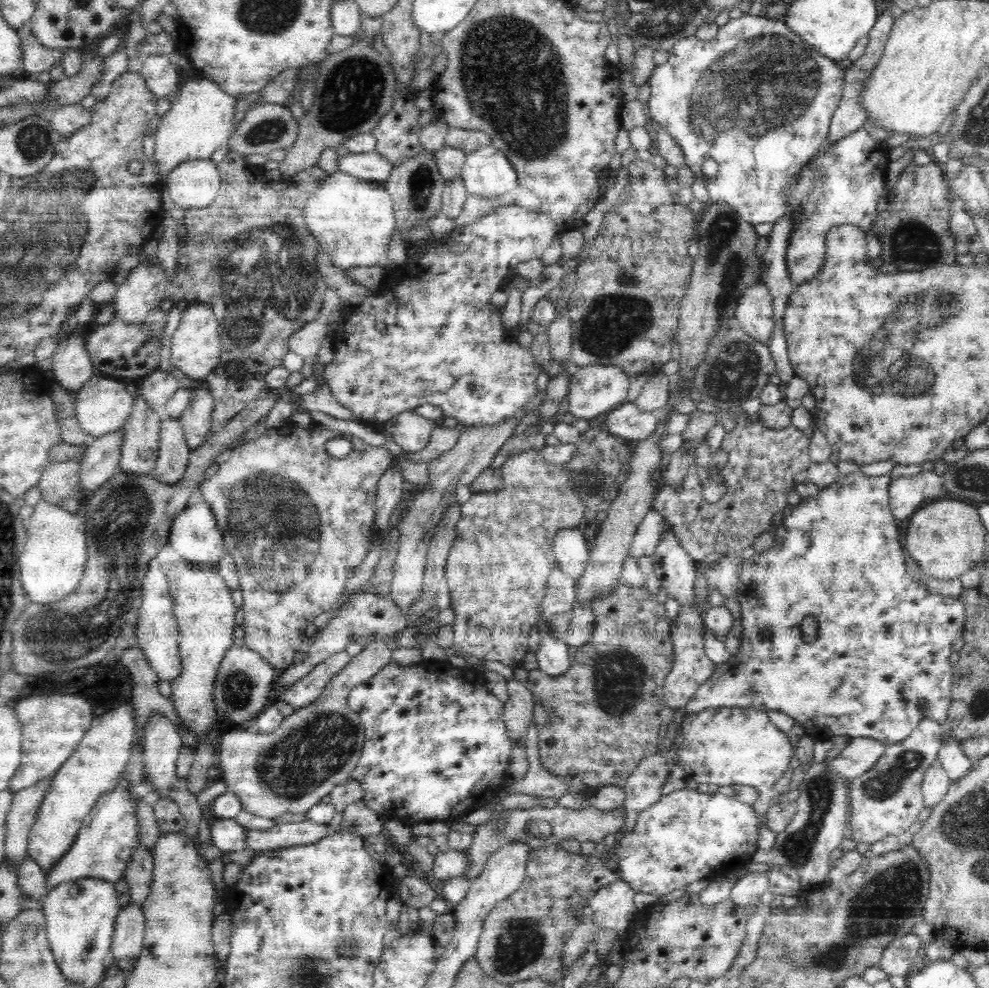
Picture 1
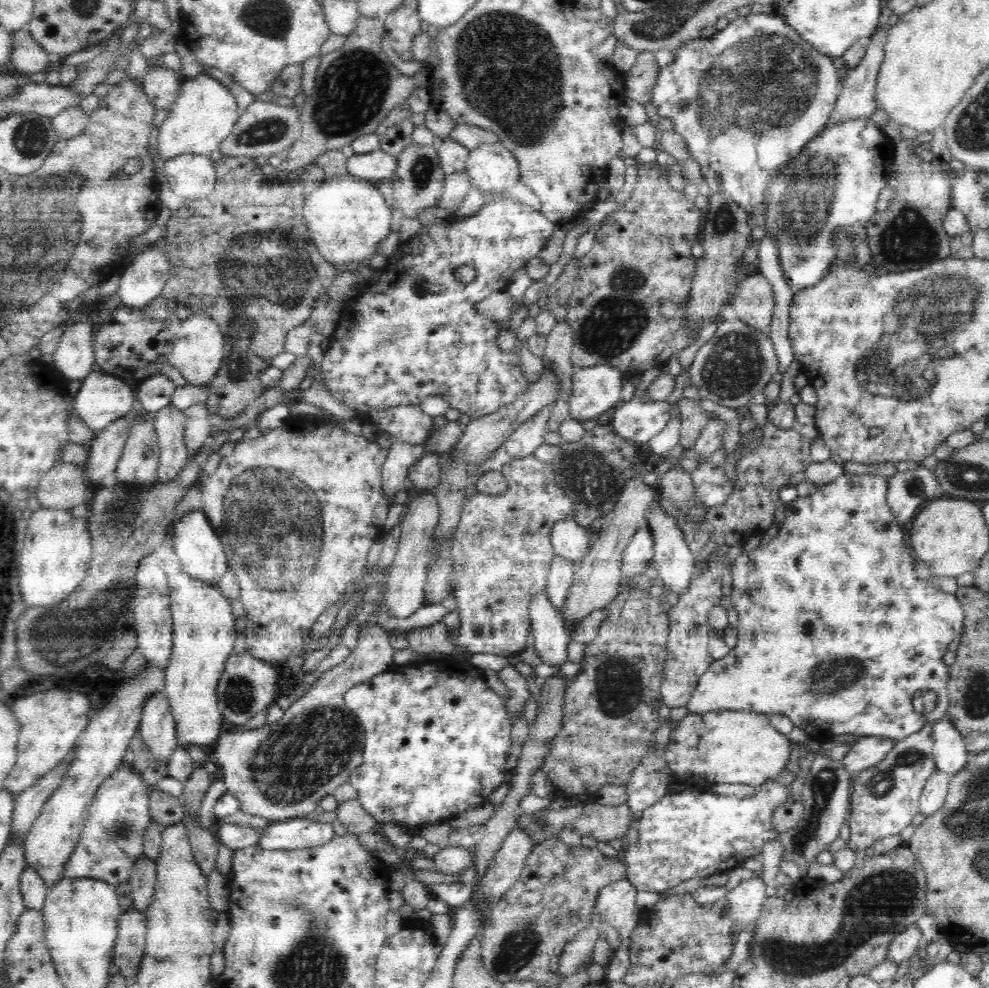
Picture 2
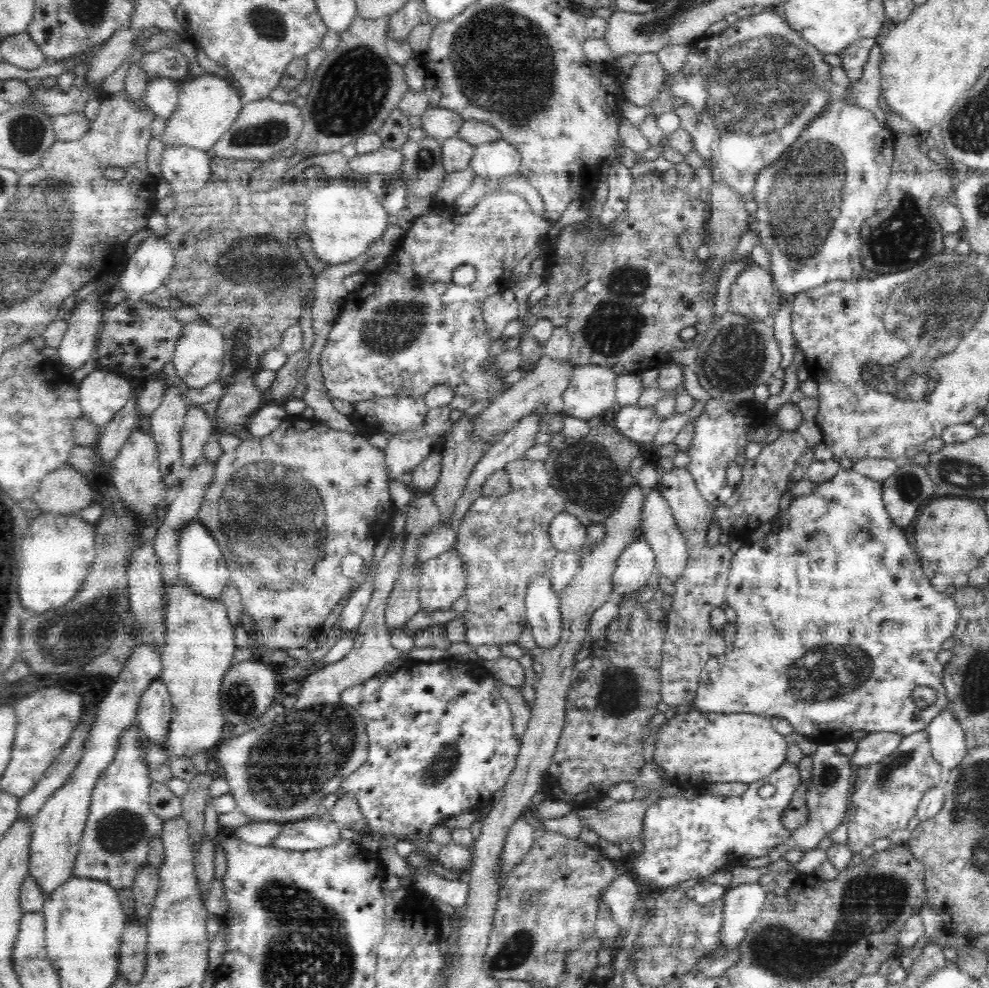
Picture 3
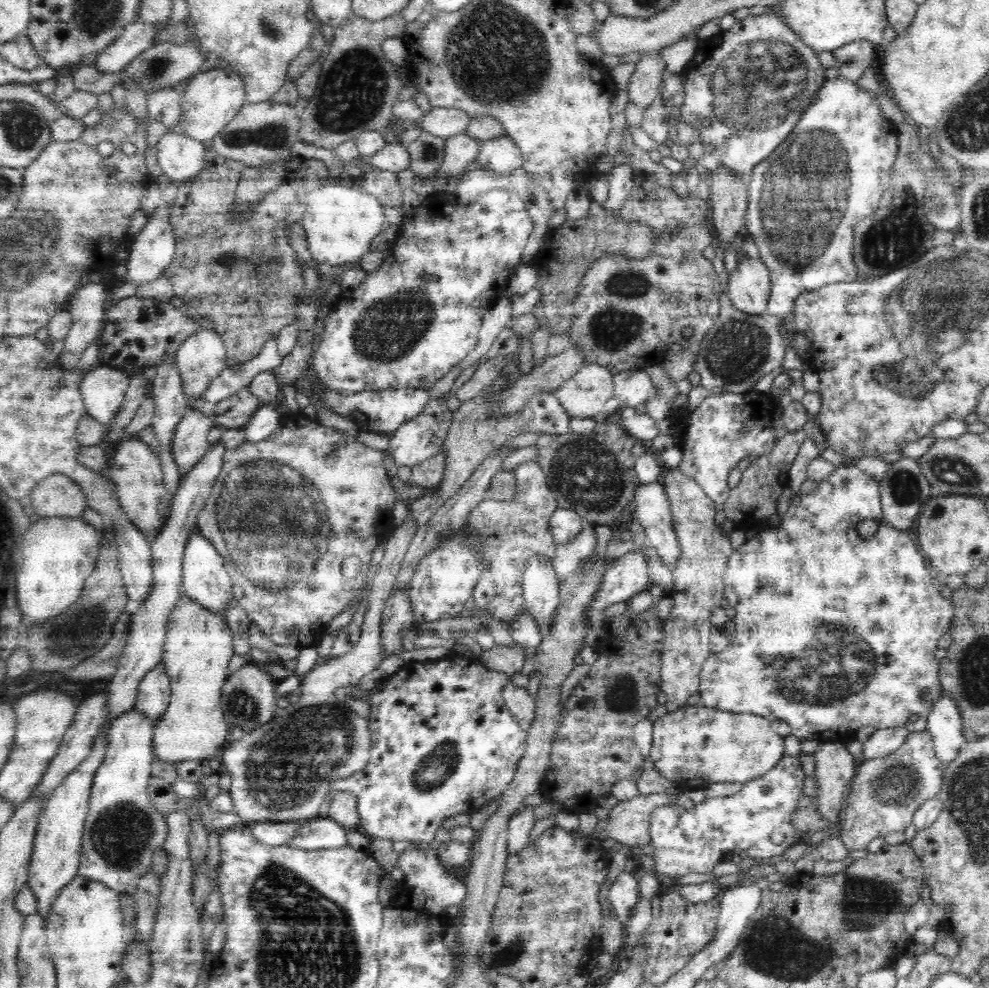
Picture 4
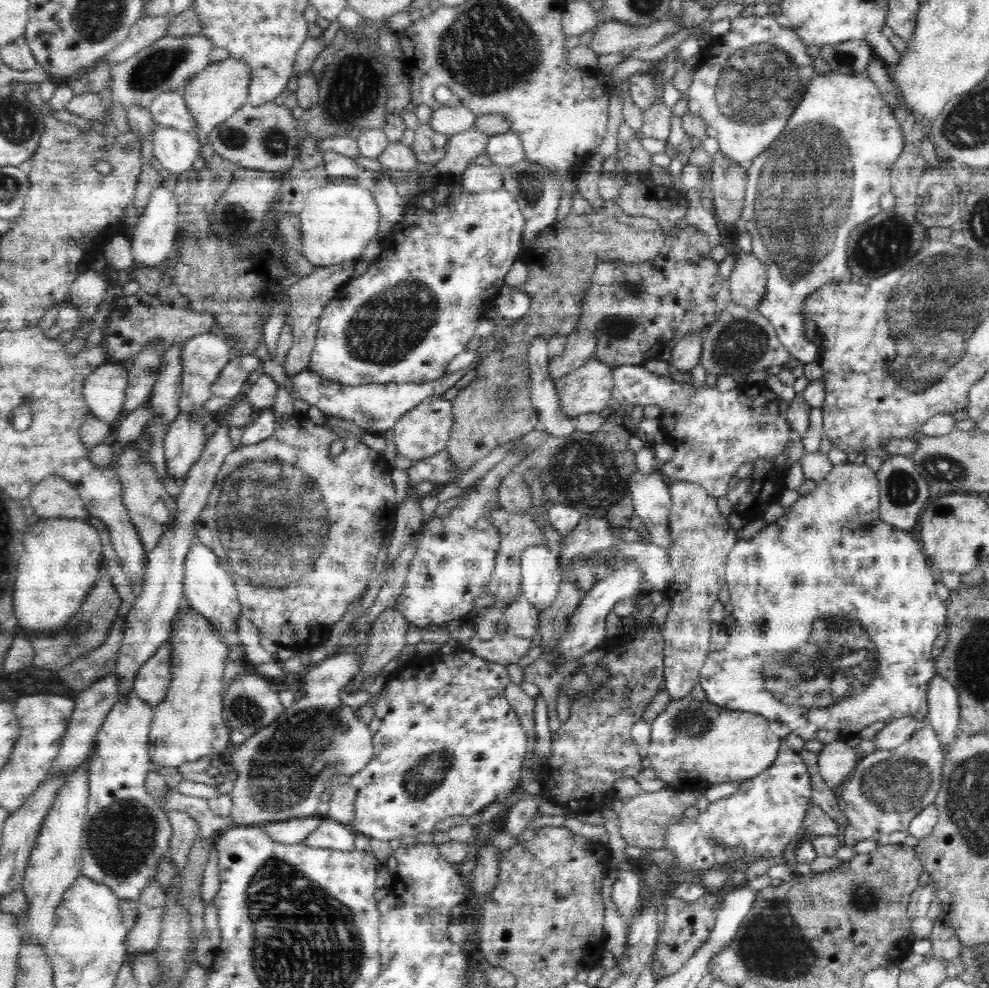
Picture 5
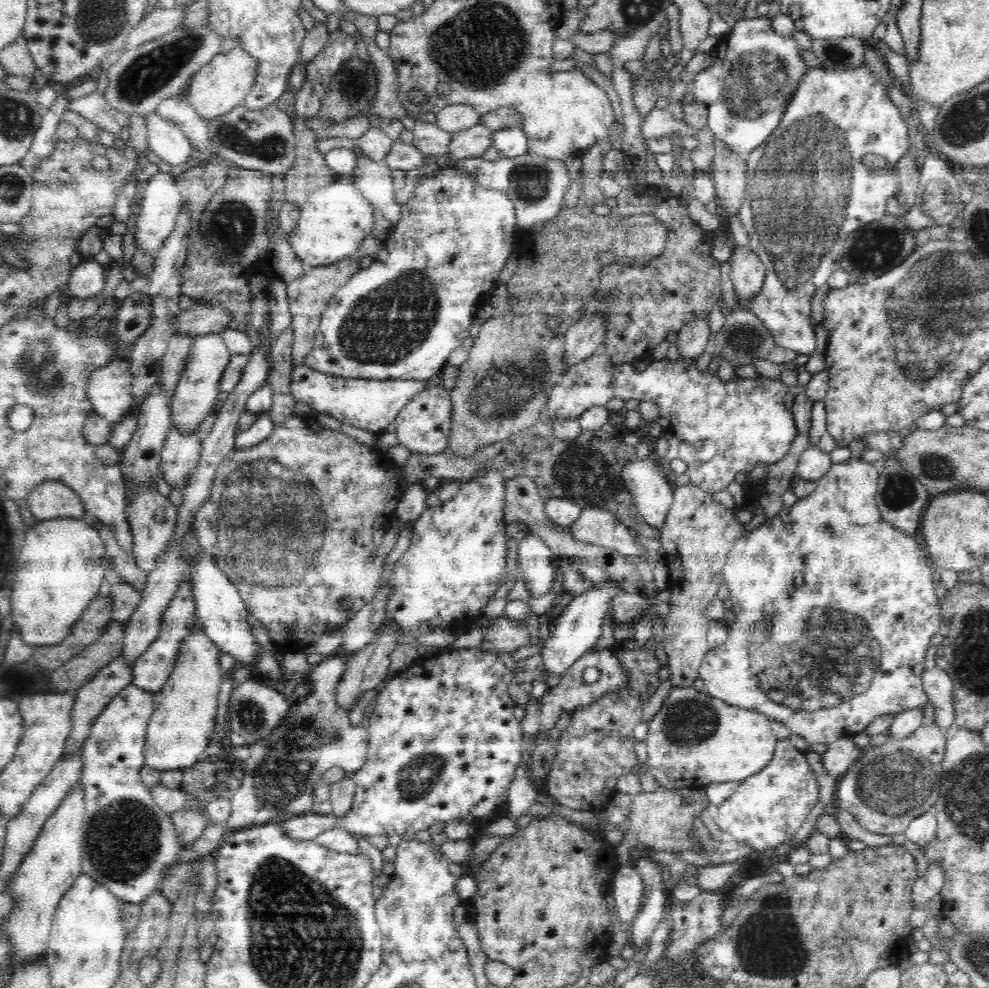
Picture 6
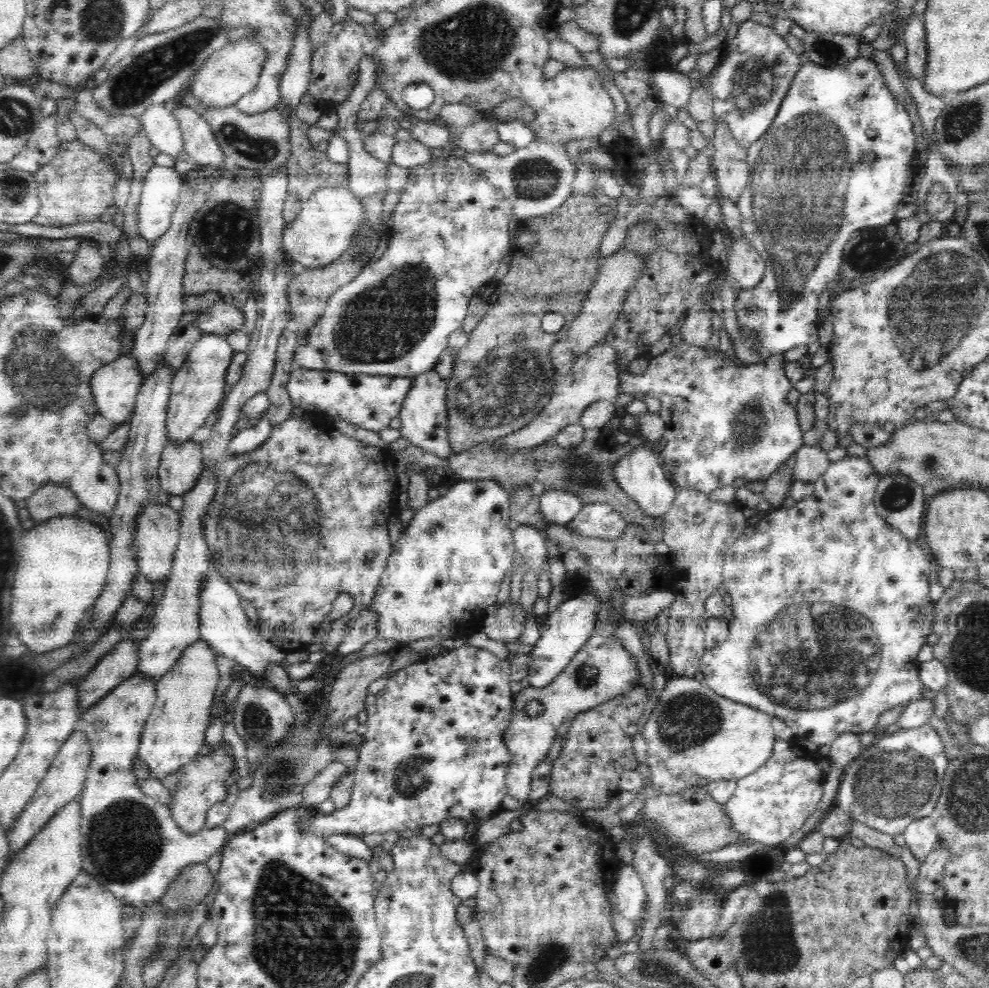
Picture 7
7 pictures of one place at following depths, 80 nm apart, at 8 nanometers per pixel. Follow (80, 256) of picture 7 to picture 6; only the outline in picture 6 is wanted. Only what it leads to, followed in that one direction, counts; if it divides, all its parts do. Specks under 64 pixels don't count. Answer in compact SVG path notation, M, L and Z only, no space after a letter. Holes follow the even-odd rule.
M83 256L82 262L73 269L68 289L72 298L86 300L86 298L103 294L105 281L103 265L98 264L93 257Z

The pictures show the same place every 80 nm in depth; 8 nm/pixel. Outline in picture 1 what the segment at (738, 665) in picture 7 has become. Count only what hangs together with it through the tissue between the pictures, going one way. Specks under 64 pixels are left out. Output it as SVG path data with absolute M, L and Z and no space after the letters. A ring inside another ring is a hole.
M850 473L840 476L834 484L829 485L828 487L823 487L821 491L814 497L808 497L801 499L798 505L787 505L783 510L783 519L780 526L777 526L775 543L772 548L763 553L756 553L749 560L743 560L742 562L742 572L740 572L740 586L734 596L734 606L736 609L737 617L740 618L742 623L742 632L740 635L740 647L739 652L735 655L732 655L730 660L722 662L722 664L716 665L714 674L696 690L696 694L692 697L689 704L686 704L684 710L686 713L697 713L701 710L706 710L714 707L742 707L742 708L752 708L759 711L777 710L782 711L783 713L788 714L788 716L794 718L796 723L800 723L805 729L805 735L817 741L830 741L831 738L837 736L846 736L850 739L855 737L870 738L878 740L886 745L895 744L909 738L916 727L918 727L924 719L929 718L932 721L938 722L943 726L946 725L948 711L950 705L952 704L952 678L953 678L953 663L950 662L950 654L952 654L952 644L956 638L962 635L962 630L965 628L965 606L962 600L959 597L951 597L948 595L940 595L934 591L929 591L926 586L922 585L921 581L913 580L910 575L906 573L906 567L904 562L908 558L908 553L902 548L900 544L900 530L898 530L898 520L894 518L893 512L889 507L889 484L891 481L890 474L881 475L881 476L867 476L862 473ZM806 616L814 616L818 620L818 631L816 640L814 642L806 643L802 640L802 631L800 629L800 623L803 618Z

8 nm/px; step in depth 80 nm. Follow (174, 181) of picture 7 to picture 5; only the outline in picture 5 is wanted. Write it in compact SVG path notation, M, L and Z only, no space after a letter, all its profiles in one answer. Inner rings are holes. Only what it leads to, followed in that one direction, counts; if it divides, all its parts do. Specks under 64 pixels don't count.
M163 184L152 192L148 204L139 218L133 237L132 255L134 256L133 266L162 266L171 256L175 248L175 240L179 230L177 227L178 205L174 191L170 191Z

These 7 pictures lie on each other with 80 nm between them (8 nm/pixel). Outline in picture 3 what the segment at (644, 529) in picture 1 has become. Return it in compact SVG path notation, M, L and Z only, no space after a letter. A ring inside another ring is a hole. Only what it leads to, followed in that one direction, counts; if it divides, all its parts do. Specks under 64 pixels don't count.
M642 538L634 539L618 557L612 574L613 600L641 591L651 574L656 571L655 554L650 543Z

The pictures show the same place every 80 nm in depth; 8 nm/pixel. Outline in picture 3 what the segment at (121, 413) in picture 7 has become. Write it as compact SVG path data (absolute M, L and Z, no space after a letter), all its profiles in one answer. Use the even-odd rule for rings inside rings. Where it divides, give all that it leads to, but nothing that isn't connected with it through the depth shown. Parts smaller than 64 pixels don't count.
M96 368L79 384L78 396L83 416L104 426L125 408L134 388L116 372Z

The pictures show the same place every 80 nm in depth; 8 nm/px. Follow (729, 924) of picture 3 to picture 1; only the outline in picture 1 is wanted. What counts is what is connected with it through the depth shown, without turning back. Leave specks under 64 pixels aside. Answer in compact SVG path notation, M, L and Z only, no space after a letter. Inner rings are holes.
M767 872L748 873L744 878L740 878L732 887L730 899L738 906L744 907L748 916L754 912L756 904L762 902L760 897L769 890L770 880Z

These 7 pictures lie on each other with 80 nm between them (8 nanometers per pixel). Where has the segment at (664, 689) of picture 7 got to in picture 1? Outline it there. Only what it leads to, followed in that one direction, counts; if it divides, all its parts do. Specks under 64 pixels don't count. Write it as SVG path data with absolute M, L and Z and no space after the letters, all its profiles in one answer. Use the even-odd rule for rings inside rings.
M714 707L686 713L682 723L682 744L676 764L688 774L720 774L726 770L730 785L744 784L761 793L759 803L772 807L779 803L773 790L790 767L793 748L788 734L770 721L766 711L742 707Z

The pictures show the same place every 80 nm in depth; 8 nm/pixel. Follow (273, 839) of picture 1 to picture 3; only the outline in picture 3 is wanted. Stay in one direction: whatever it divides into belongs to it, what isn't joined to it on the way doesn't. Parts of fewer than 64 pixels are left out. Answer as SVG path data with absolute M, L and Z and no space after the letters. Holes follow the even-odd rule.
M318 816L283 823L271 845L282 850L303 851L333 845L340 840L340 826Z

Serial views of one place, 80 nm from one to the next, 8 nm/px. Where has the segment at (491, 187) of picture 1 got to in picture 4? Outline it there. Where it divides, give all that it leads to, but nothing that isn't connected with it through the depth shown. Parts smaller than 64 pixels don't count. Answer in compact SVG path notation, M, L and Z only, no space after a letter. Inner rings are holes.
M502 135L492 140L481 141L475 160L482 170L502 174L520 168L523 154L509 136Z

